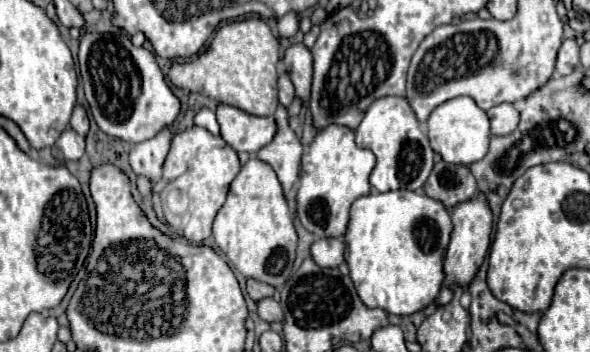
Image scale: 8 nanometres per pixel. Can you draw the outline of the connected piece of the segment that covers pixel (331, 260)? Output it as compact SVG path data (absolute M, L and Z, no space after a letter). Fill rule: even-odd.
M326 237L312 243L312 259L320 267L338 267L344 261L344 239Z

